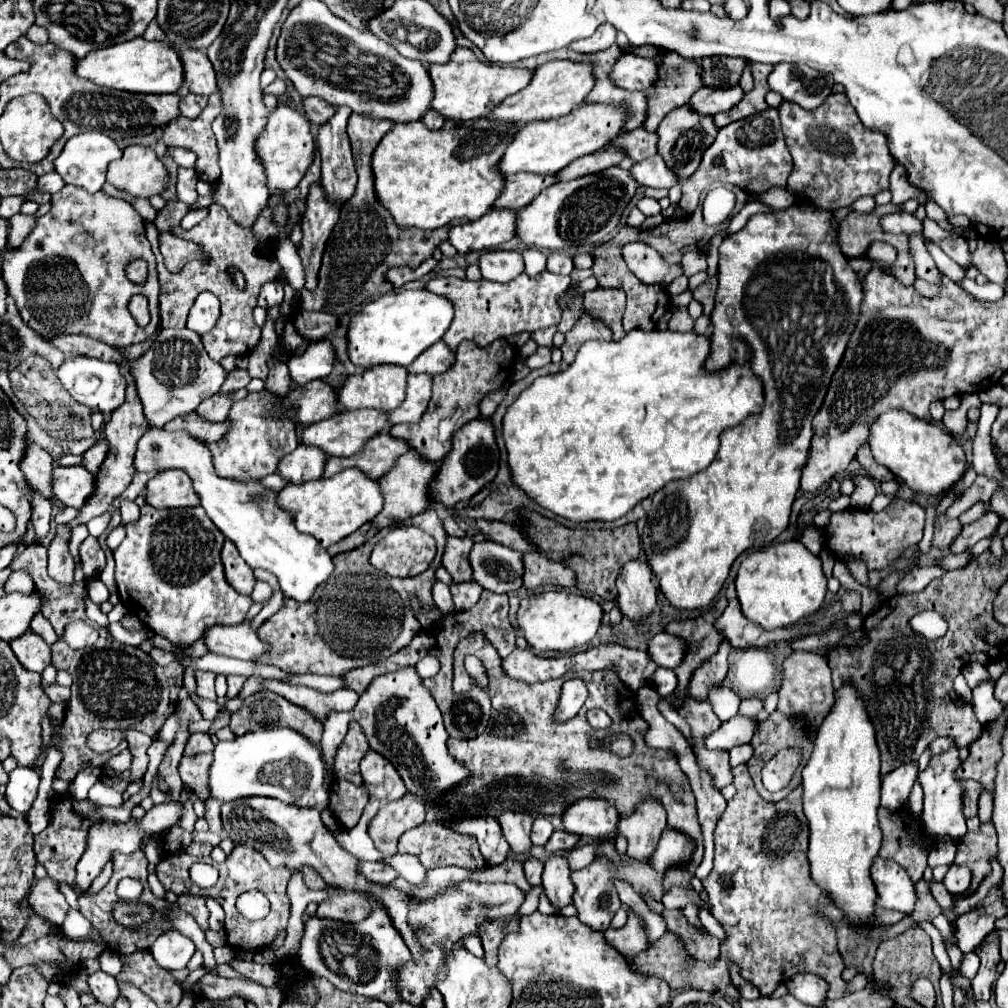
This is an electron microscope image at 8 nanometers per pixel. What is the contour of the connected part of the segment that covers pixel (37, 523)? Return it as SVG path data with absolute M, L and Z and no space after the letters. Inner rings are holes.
M32 490L32 526L36 530L36 536L38 538L44 538L48 534L48 524L50 524L50 510L52 510L52 504L46 496L42 496L42 492L38 490Z

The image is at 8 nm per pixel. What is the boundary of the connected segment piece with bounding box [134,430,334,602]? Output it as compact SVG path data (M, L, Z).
M148 430L138 440L134 468L140 472L162 472L170 468L184 470L192 478L200 506L206 510L216 528L236 544L240 556L252 568L272 572L286 598L306 602L314 590L332 576L334 562L330 554L318 544L318 540L294 528L292 518L276 506L278 494L266 490L260 482L246 484L220 478L212 468L212 456L202 438L196 438L186 430Z

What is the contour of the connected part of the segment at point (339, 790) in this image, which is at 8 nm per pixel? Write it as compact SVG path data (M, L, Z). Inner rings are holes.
M336 778L330 786L330 810L344 830L358 824L364 804L368 802L368 790L364 786L354 786L342 778Z

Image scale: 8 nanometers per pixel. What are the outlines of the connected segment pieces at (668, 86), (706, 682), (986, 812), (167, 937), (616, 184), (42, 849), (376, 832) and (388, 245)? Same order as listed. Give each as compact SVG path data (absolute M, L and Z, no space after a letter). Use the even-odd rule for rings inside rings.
M666 52L660 56L658 80L648 94L648 112L644 128L654 132L664 116L680 106L702 88L702 68L694 60L686 60L676 52Z
M724 640L720 644L720 650L706 662L702 664L694 676L692 676L692 686L688 686L688 696L694 700L706 700L708 698L708 688L710 686L720 686L722 680L726 678L728 672L728 654L732 646Z
M982 788L980 800L978 800L978 818L982 822L986 822L986 820L990 822L990 816L992 816L992 794L986 788Z
M170 930L170 932L164 932L158 936L158 940L152 944L150 952L162 968L180 970L180 968L186 968L186 964L190 962L190 958L196 952L196 946L190 938L182 936L176 930Z
M616 166L570 182L552 184L550 188L544 188L526 208L516 212L516 236L526 246L546 250L590 248L602 244L602 238L618 226L620 216L636 190L638 182L630 176L630 172Z
M60 796L60 800L56 800L56 798L52 800L52 804L50 804L50 824L48 824L46 830L42 830L40 834L34 836L36 858L46 868L46 872L52 880L66 882L66 884L73 887L74 868L76 868L76 862L80 860L80 858L74 858L74 856L84 854L88 830L96 820L100 820L98 814L94 812L94 808L96 806L90 800L78 802L72 796L68 798L68 802L62 796Z
M404 794L400 800L386 804L380 812L370 820L368 834L374 840L374 846L386 854L394 856L398 838L402 832L422 824L426 820L426 806L412 794Z
M356 112L348 120L348 136L352 142L355 168L358 172L358 186L356 196L342 206L340 220L334 226L334 232L328 240L320 274L318 286L314 290L300 290L298 302L304 310L322 310L332 312L334 316L344 316L354 308L364 306L364 298L374 300L376 296L384 296L392 292L392 286L384 280L388 268L394 266L408 266L416 268L434 252L434 234L426 234L424 230L410 228L400 230L390 212L382 208L374 194L374 180L370 170L370 158L382 136L394 126L392 120L378 120L370 116L358 116Z

